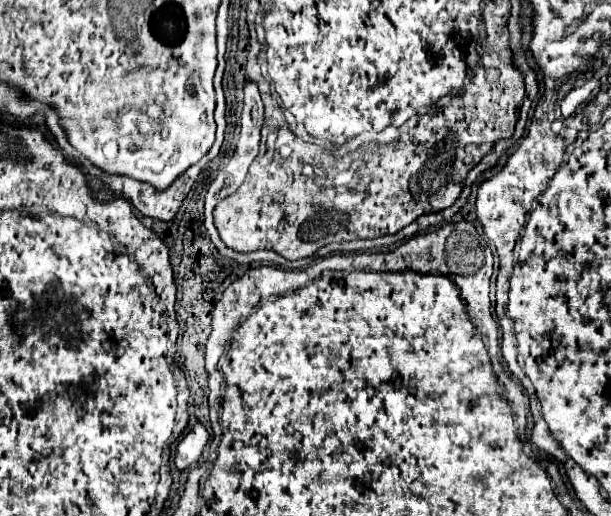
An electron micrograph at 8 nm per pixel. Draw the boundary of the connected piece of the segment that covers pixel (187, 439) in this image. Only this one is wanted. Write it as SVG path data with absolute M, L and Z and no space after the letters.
M195 423L195 427L179 441L177 453L175 453L175 465L179 471L189 469L201 459L201 453L205 449L205 443L209 441L209 433L201 423Z

